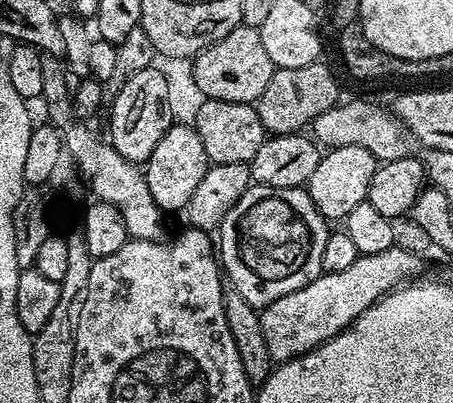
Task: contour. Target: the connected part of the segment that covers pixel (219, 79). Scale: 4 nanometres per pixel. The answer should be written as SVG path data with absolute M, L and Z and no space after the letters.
M238 26L226 37L210 45L191 60L192 79L204 99L234 101L235 103L255 104L262 97L266 85L270 85L273 73L270 56L262 45L259 30L254 27Z

